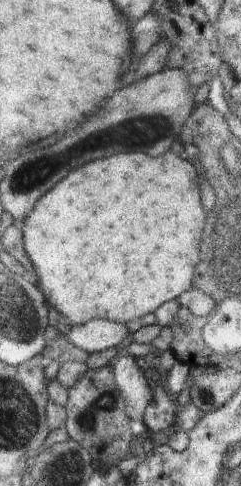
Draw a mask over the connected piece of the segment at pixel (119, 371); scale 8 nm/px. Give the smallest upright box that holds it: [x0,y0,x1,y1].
[113,350,153,436]

